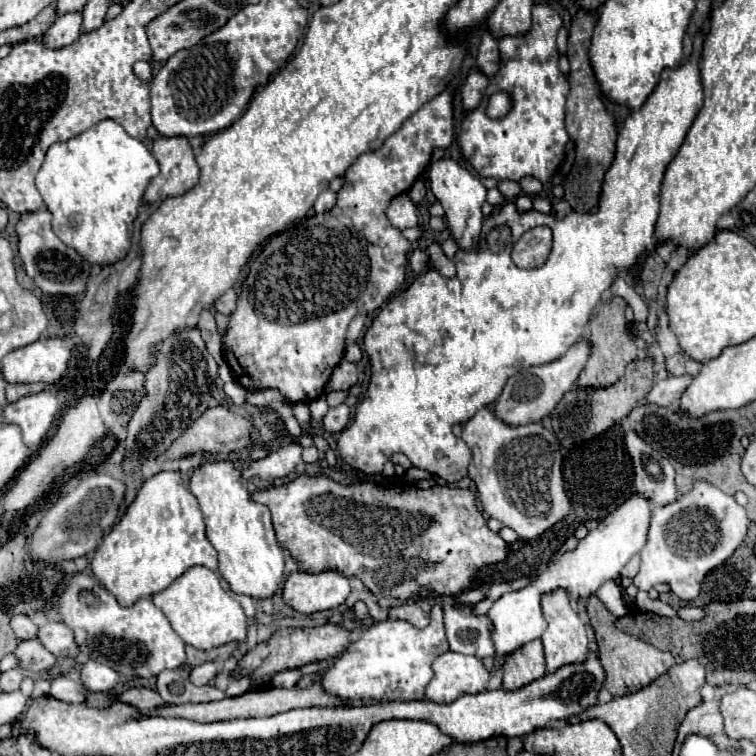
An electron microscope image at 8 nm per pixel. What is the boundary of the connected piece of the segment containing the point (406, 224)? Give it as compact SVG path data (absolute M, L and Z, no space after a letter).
M401 194L401 196L393 198L387 208L387 218L399 230L417 226L417 210L415 210L415 202L411 200L411 196Z

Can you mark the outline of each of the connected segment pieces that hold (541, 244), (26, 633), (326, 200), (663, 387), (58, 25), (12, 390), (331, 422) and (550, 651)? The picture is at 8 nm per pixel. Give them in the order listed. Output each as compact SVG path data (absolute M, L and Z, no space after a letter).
M537 226L527 230L513 246L513 262L519 268L541 266L551 252L551 228Z
M15 616L15 618L11 620L11 628L15 630L15 634L17 634L19 640L37 638L37 632L39 632L39 628L37 628L27 616Z
M325 190L325 192L323 192L323 194L319 194L319 198L315 200L313 210L315 210L315 212L327 212L327 210L331 210L331 208L335 206L335 198L337 198L337 194L335 194L335 192Z
M669 376L663 382L657 382L651 392L647 394L647 402L649 404L657 404L657 406L671 406L673 402L679 400L679 396L683 394L683 390L689 386L691 376Z
M71 12L63 14L55 20L55 24L43 34L43 42L49 48L63 48L75 42L81 36L81 24L83 24L83 14L81 12Z
M7 382L7 390L5 390L5 394L7 394L7 404L17 402L17 400L23 398L23 396L37 394L37 392L45 390L45 388L47 388L45 384L9 384L9 382Z
M339 404L337 408L329 408L323 418L323 426L327 432L341 432L347 428L351 418L351 408L347 404Z
M555 590L551 594L545 594L541 600L543 614L549 622L549 628L541 636L545 646L545 660L547 660L547 672L555 672L561 666L567 664L579 664L585 662L589 656L589 638L585 634L585 624L577 616L577 612L569 604L569 596L565 590Z

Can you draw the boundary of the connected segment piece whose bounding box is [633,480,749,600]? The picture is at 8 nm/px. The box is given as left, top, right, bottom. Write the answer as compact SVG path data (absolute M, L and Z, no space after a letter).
M695 480L687 494L653 510L649 540L641 550L641 568L633 578L633 584L639 590L649 590L663 582L669 584L673 594L681 600L693 600L699 596L705 574L723 564L735 552L735 548L743 542L747 528L747 512L735 502L735 498L723 494L717 486L705 480Z

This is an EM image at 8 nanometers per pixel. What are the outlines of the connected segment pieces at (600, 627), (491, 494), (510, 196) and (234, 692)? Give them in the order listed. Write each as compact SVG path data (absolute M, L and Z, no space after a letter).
M597 596L589 598L587 614L589 614L591 628L595 630L595 640L597 640L597 648L599 648L599 660L601 660L601 664L605 668L603 686L609 692L613 692L613 696L625 696L625 694L641 690L643 686L651 684L655 678L659 678L663 672L667 672L675 664L675 658L673 658L671 652L657 650L653 644L643 642L643 640L639 640L635 636L629 636L629 634L617 630L613 614L597 600Z
M483 408L463 424L463 440L473 452L473 460L469 464L469 478L477 484L479 502L487 516L515 530L523 540L535 540L537 536L541 536L545 530L549 530L553 524L557 524L567 516L571 504L563 488L561 446L555 434L547 430L543 424L533 422L525 426L507 426L507 422L495 418L493 410Z
M501 180L497 188L499 188L499 192L505 196L507 202L517 200L517 196L521 194L521 186L519 186L519 182L513 182L513 180Z
M249 677L234 679L234 681L232 681L225 690L225 695L227 697L239 696L249 691L252 685L252 680Z

